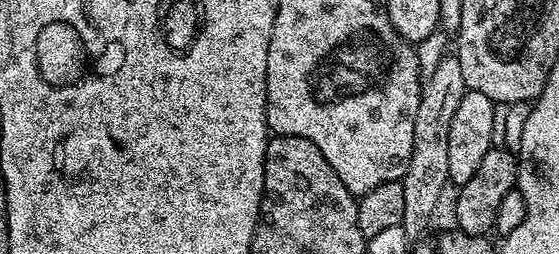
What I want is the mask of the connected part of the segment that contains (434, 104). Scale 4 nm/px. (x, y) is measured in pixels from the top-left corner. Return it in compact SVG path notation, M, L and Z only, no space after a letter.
M446 55L435 69L435 74L424 81L420 111L416 111L414 150L401 182L404 187L404 219L402 225L410 235L418 235L430 216L435 216L436 199L443 190L448 175L448 127L452 127L452 115L466 93L464 75L460 75L457 56Z

